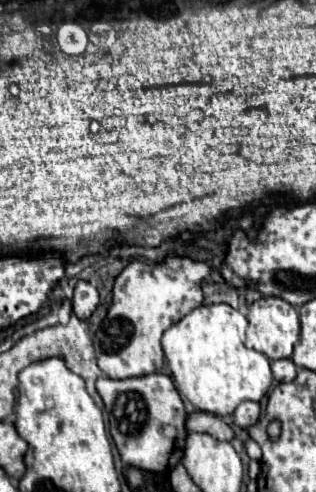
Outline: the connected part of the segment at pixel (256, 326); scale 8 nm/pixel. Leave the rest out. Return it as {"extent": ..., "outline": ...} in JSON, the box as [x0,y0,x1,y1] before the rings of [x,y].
{"extent":[248,297,300,361],"outline":[[[260,297],[248,307],[248,343],[252,349],[264,353],[270,361],[292,357],[292,349],[300,339],[300,317],[296,307],[278,297]]]}

